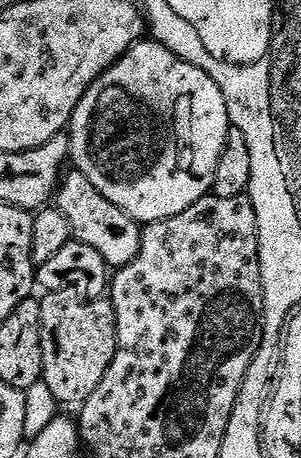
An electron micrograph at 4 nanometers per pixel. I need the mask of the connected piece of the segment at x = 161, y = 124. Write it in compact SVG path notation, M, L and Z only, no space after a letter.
M139 41L131 47L126 56L112 64L91 85L88 93L84 93L80 105L76 105L68 128L70 159L77 171L84 173L84 177L88 177L88 181L92 181L92 185L96 185L96 189L100 189L100 193L104 193L104 197L108 197L108 201L112 201L112 205L120 205L120 209L124 209L124 213L128 213L139 225L145 225L164 221L168 217L176 217L180 213L184 213L184 209L196 205L196 201L200 201L205 195L213 192L216 165L220 165L220 153L224 149L226 138L230 136L231 130L230 114L224 93L220 93L216 81L212 81L212 77L208 77L208 73L204 73L204 69L176 57L162 43Z

